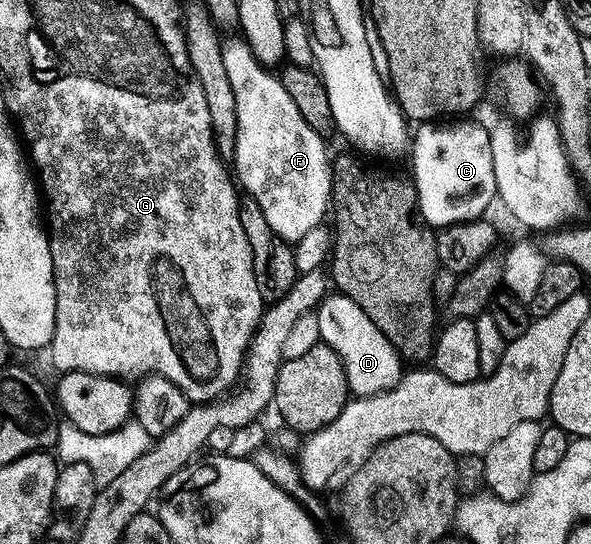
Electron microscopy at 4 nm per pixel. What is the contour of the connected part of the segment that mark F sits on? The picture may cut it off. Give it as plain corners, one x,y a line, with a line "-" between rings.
243,38
223,44
222,62
237,99
235,178
243,190
248,190
247,198
258,201
270,229
295,245
306,233
321,226
324,214
330,211
332,159
324,144
325,136
306,125
306,117
298,113
290,93
269,68
256,60

